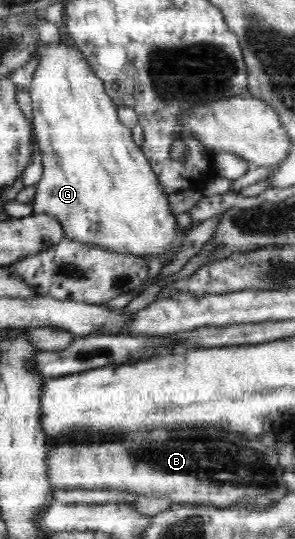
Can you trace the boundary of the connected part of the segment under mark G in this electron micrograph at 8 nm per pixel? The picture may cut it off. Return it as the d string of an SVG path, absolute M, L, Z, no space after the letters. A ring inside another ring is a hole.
M65 42L59 44L49 44L49 46L39 46L39 66L35 68L33 81L30 86L30 95L33 101L33 127L37 134L37 145L41 152L42 164L44 171L40 181L36 184L36 198L33 203L33 214L51 214L58 218L61 223L65 236L71 240L82 243L102 246L103 249L118 251L123 254L142 255L143 258L155 255L167 255L167 260L163 266L169 263L172 257L179 251L182 246L183 237L187 230L178 230L176 228L175 217L170 212L167 201L168 196L164 194L163 187L160 185L156 174L153 172L149 161L143 154L142 147L137 146L132 138L132 132L129 132L127 126L123 126L117 116L117 105L113 104L110 96L105 92L105 84L101 78L94 74L82 50L77 50L75 46L67 46Z

